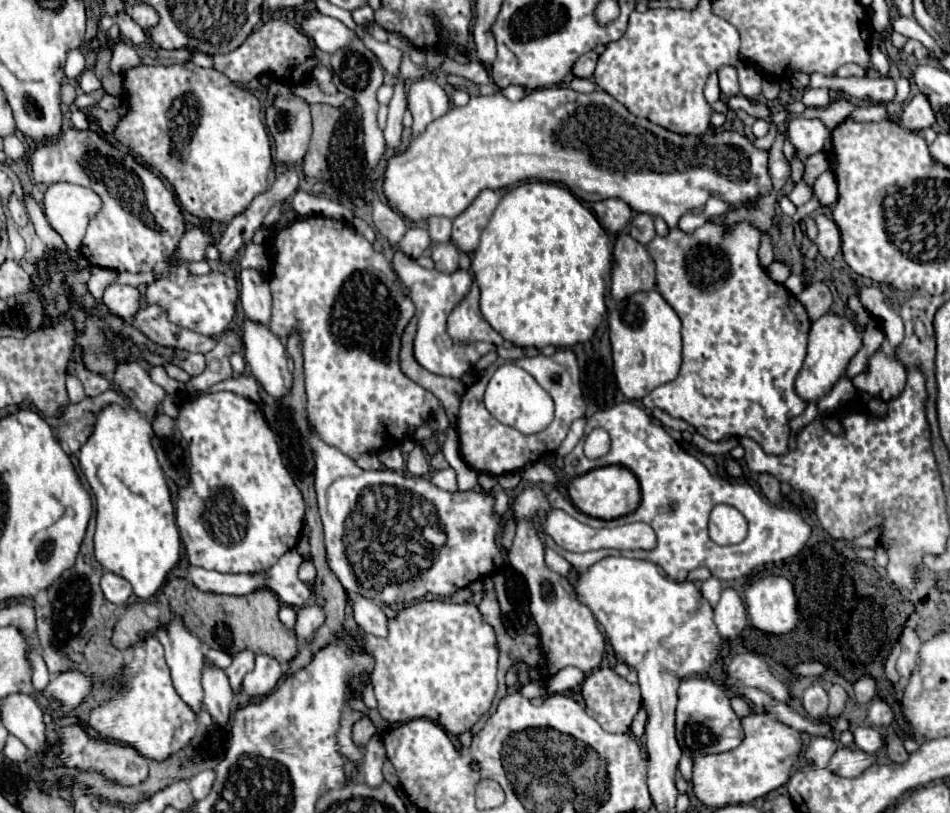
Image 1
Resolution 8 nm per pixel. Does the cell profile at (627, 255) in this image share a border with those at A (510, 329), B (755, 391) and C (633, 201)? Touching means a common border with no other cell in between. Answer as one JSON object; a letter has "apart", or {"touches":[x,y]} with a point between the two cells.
{"A":{"touches":[611,263]},"B":{"touches":[654,264]},"C":"apart"}

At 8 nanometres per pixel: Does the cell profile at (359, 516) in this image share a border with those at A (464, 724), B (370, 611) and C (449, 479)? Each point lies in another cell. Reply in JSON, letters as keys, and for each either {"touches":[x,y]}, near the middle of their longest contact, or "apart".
{"A":{"touches":[412,602]},"B":{"touches":[365,596]},"C":{"touches":[440,487]}}

